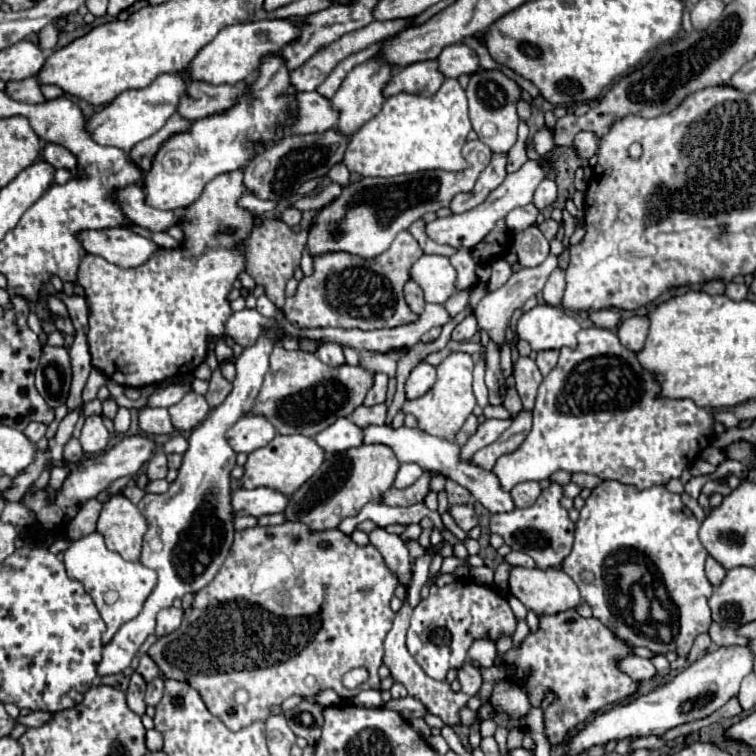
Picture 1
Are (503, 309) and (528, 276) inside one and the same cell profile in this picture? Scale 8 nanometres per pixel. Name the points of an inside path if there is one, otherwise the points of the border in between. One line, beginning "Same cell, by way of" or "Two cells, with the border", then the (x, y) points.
Same cell, by way of (514, 292)

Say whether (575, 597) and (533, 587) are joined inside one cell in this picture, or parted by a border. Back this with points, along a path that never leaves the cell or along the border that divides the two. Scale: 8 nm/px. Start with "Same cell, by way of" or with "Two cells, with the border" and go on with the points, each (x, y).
Same cell, by way of (554, 589)

